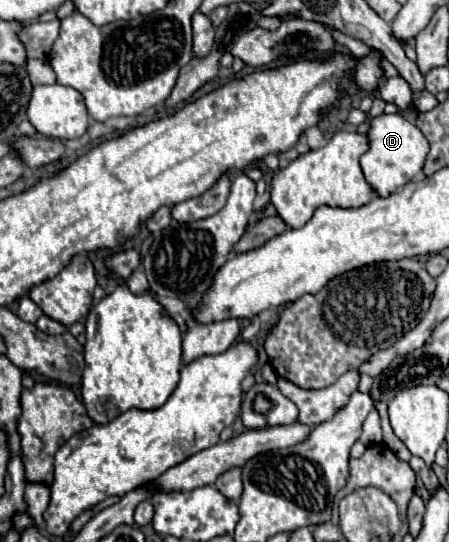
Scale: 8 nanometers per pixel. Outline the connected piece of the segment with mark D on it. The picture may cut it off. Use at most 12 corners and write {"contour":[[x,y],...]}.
{"contour":[[403,114],[373,118],[361,156],[389,196],[423,170],[429,142]]}

